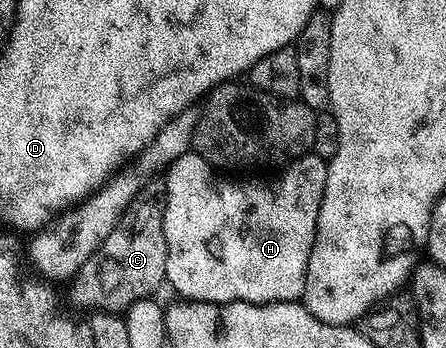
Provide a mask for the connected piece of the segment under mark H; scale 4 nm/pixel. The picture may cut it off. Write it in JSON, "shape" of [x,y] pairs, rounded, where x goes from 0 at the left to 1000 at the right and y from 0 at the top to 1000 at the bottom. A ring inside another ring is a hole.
{"shape":[[[424,437],[399,448],[386,474],[374,480],[377,500],[377,583],[365,583],[368,664],[372,667],[372,782],[368,796],[374,819],[397,833],[406,859],[424,868],[659,868],[682,853],[686,816],[686,770],[695,747],[695,724],[709,675],[713,609],[722,586],[722,563],[731,552],[731,506],[735,503],[735,466],[704,440],[686,440],[664,454],[652,471],[626,491],[621,511],[603,523],[518,523],[518,509],[504,506],[487,480],[473,477],[451,443]]]}

